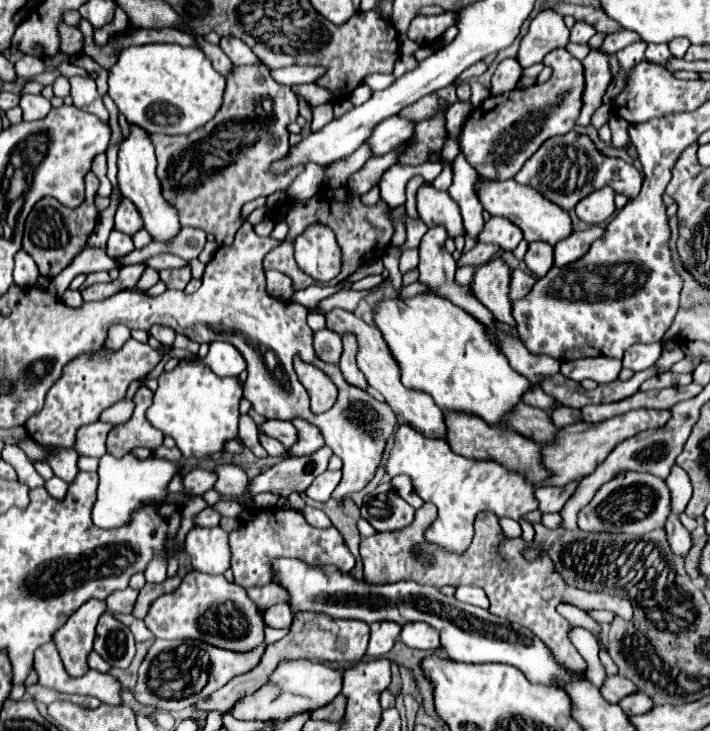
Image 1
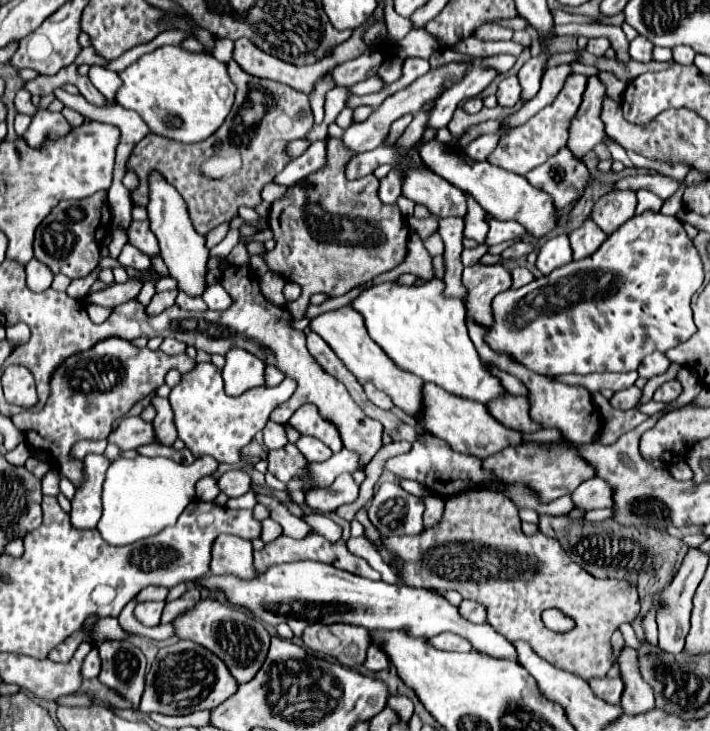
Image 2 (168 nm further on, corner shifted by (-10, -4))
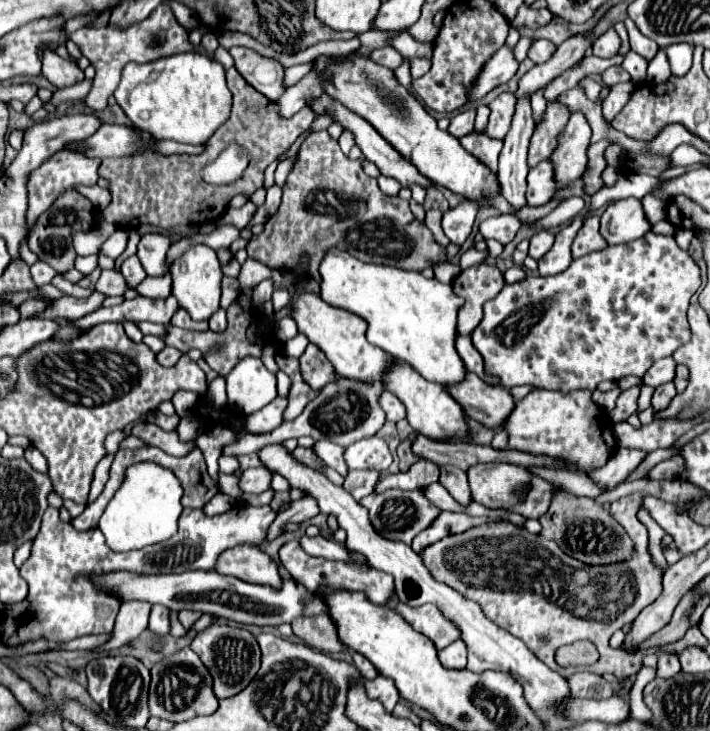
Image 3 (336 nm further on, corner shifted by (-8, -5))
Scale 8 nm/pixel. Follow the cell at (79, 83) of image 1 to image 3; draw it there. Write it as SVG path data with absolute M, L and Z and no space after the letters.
M44 51L44 59L42 59L42 75L56 85L58 89L62 87L70 87L78 81L84 79L84 73L78 69L76 63L72 63L70 59L64 59L60 55L56 55L54 51Z

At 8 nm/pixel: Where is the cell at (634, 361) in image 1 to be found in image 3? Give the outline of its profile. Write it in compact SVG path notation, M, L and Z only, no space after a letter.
M666 357L666 359L656 361L656 365L652 365L652 369L648 369L648 373L644 375L642 381L650 387L658 387L658 385L674 381L674 375L676 375L674 373L674 359Z

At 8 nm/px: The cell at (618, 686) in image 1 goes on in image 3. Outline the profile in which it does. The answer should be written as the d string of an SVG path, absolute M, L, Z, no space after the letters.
M580 671L568 677L568 687L572 697L584 697L584 699L606 699L612 695L612 685L604 681L596 673Z

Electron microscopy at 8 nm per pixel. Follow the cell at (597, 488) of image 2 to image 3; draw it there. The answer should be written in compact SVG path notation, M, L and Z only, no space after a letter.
M620 447L612 455L612 461L608 461L608 465L604 465L604 469L600 469L600 473L596 473L596 477L590 477L590 479L596 485L600 485L602 489L614 489L614 487L618 487L630 475L630 471L634 471L640 465L640 461L646 455L648 453L640 451L640 449Z

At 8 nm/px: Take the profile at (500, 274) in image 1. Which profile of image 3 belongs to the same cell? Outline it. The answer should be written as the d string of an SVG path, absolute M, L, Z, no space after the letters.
M480 263L462 271L454 281L454 291L464 299L458 311L458 335L470 335L482 319L482 305L504 287L504 277L498 267Z

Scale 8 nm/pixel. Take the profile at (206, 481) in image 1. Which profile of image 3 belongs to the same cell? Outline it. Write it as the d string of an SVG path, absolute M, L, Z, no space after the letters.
M256 467L256 469L246 469L242 471L240 477L240 487L244 493L264 493L270 489L272 483L272 473L268 467Z

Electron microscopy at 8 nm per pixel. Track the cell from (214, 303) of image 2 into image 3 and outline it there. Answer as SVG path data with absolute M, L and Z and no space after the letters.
M218 309L212 317L210 317L210 331L214 333L222 333L226 329L226 311Z

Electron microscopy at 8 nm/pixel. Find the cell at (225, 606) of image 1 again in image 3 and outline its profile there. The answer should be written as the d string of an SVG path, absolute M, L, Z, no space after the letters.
M210 625L208 629L200 631L192 641L192 651L202 659L212 675L212 689L216 699L226 699L238 695L248 683L256 677L260 669L260 649L256 645L256 637L246 629L234 629L228 625Z

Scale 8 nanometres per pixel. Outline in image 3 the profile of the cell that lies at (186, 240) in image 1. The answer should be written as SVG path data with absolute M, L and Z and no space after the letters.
M248 201L248 203L246 203L244 207L240 207L240 209L232 209L232 207L230 207L230 209L224 213L224 217L220 219L220 223L232 223L232 225L236 225L238 229L244 229L244 227L250 225L254 213L256 213L256 205L254 205L252 201Z

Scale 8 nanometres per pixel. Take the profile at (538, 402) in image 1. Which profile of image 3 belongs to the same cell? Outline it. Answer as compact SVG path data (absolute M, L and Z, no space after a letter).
M458 335L458 337L456 337L456 351L458 351L458 355L460 355L460 359L464 361L464 365L466 365L468 371L476 373L478 377L482 377L484 381L488 381L488 383L494 385L494 381L492 381L490 377L484 377L484 361L482 361L480 353L476 351L476 347L472 345L470 337Z

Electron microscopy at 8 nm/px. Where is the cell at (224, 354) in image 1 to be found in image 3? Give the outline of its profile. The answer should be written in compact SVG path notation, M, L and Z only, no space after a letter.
M244 357L228 375L228 405L232 411L250 415L266 407L276 395L276 377L256 357Z

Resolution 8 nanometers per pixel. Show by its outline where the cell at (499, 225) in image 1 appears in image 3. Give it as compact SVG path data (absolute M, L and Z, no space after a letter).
M500 215L500 217L490 217L480 223L480 235L484 239L496 239L502 245L508 245L514 235L520 229L520 219L514 215Z

